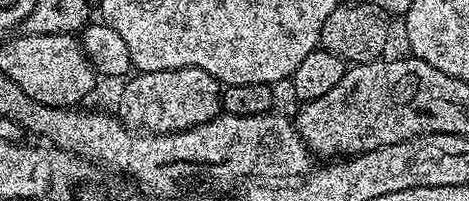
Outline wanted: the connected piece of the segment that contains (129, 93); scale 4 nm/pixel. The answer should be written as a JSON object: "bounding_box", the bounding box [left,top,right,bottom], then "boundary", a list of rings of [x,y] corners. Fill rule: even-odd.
{"bounding_box":[115,68,222,134],"boundary":[[[175,68],[146,74],[137,72],[125,84],[117,98],[115,114],[126,126],[138,132],[174,134],[195,128],[222,113],[222,83],[217,82],[211,72],[203,72],[203,68]]]}

